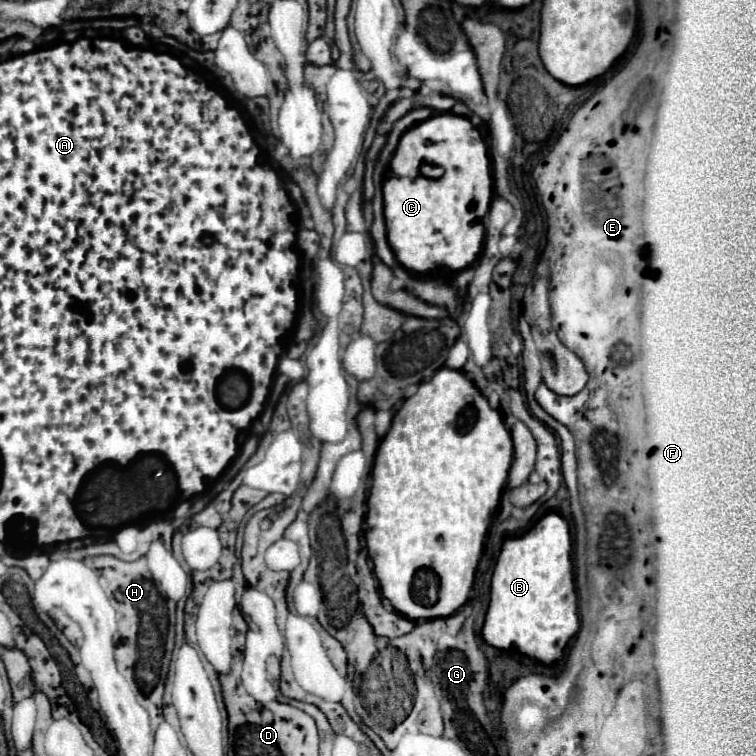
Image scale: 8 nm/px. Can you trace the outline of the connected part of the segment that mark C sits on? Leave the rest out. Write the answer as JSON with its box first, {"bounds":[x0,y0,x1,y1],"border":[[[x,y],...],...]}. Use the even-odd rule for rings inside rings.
{"bounds":[382,114,492,274],"border":[[[436,114],[404,132],[390,160],[390,176],[388,182],[384,182],[382,192],[388,244],[406,270],[412,274],[438,274],[440,268],[458,272],[476,260],[484,242],[482,218],[488,214],[492,200],[492,174],[487,145],[468,118],[456,114]],[[422,164],[442,166],[444,174],[440,178],[428,178],[420,172]]]}

